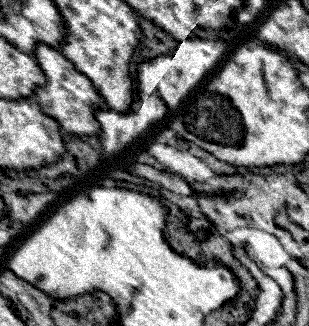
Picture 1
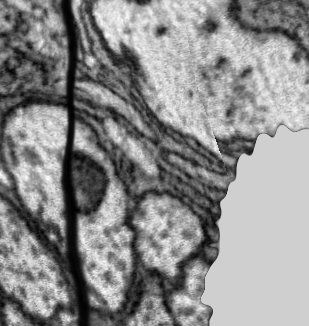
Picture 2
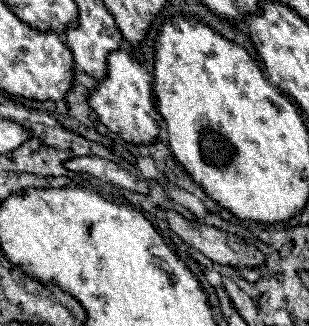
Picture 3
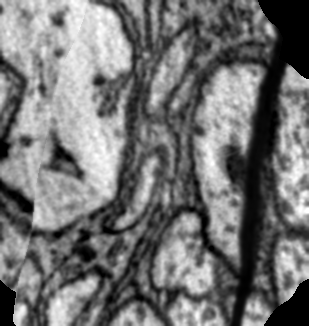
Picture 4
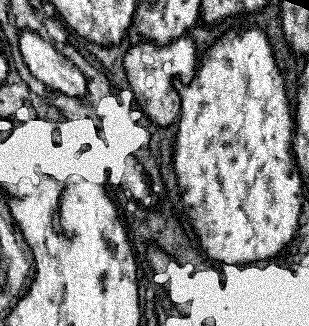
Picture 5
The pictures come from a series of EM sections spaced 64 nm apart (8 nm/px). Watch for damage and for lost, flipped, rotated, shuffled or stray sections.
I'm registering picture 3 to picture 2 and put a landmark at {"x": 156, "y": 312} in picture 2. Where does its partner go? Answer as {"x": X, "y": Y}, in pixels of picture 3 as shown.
{"x": 131, "y": 29}

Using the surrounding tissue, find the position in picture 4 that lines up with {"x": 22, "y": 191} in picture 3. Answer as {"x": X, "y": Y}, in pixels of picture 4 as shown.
{"x": 45, "y": 248}

